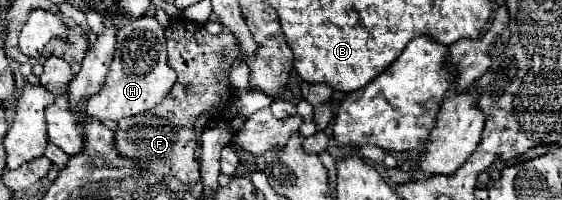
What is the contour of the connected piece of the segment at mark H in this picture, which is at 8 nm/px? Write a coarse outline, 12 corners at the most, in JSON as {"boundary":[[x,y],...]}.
{"boundary":[[154,16],[118,28],[112,70],[86,114],[122,120],[176,82]]}

